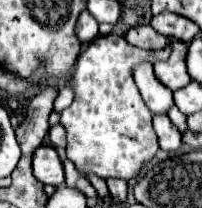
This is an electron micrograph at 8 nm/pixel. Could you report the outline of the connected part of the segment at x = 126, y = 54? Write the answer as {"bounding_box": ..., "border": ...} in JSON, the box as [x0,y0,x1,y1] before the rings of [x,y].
{"bounding_box":[60,34,158,178],"border":[[[108,34],[92,40],[78,56],[72,84],[74,102],[62,110],[60,124],[68,132],[66,156],[82,176],[134,178],[158,152],[158,136],[152,128],[152,112],[134,84],[134,68],[150,60],[148,50],[128,44],[122,36]]]}

